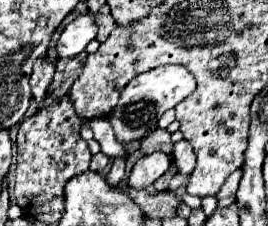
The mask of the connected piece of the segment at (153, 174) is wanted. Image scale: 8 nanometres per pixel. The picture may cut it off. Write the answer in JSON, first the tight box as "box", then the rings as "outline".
{"box":[130,152,170,188],"outline":[[[154,152],[150,156],[142,156],[130,174],[130,188],[146,188],[154,184],[166,170],[170,168],[170,156],[164,152]]]}

